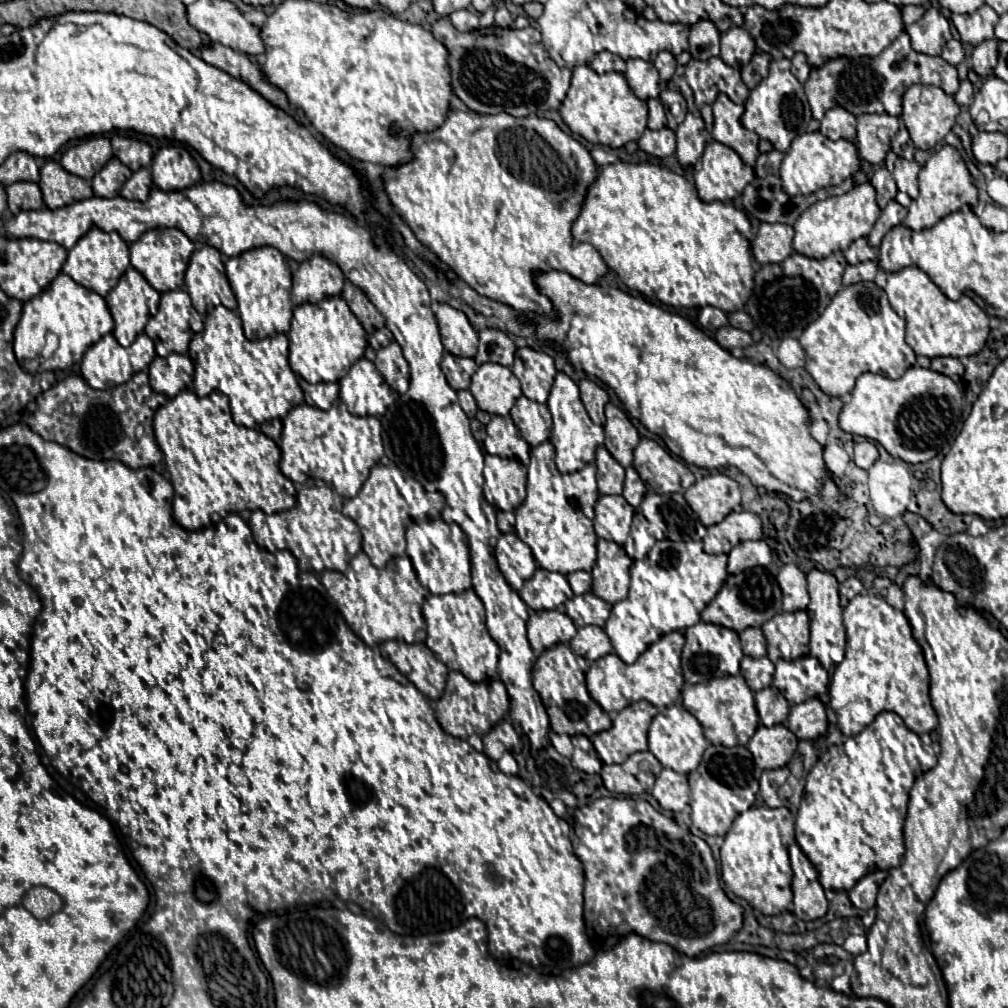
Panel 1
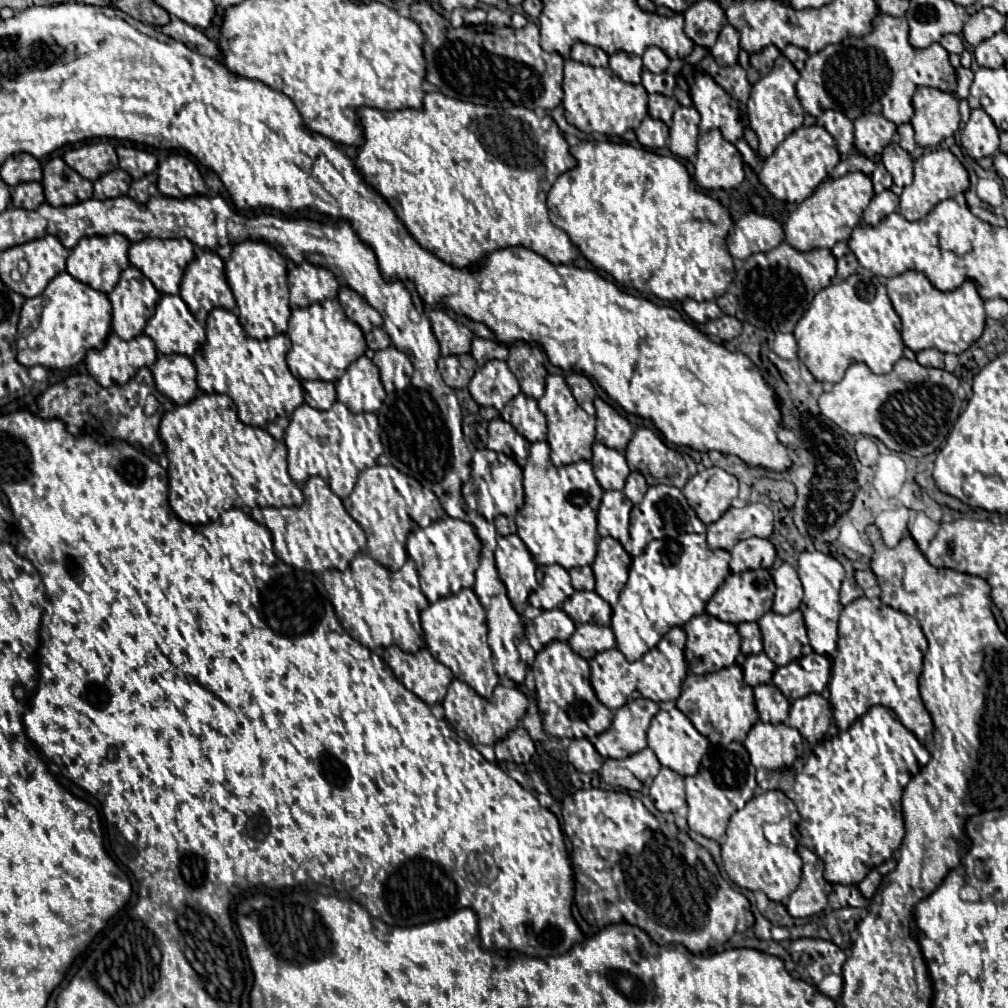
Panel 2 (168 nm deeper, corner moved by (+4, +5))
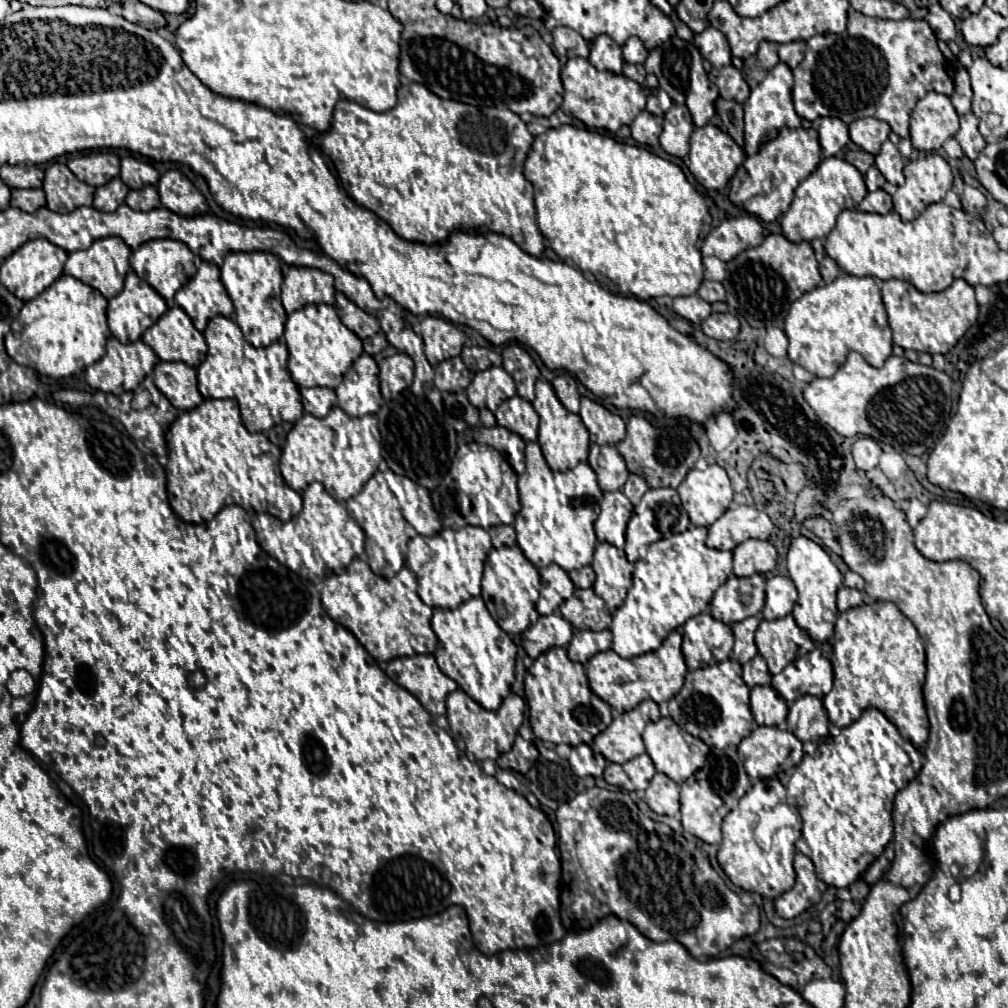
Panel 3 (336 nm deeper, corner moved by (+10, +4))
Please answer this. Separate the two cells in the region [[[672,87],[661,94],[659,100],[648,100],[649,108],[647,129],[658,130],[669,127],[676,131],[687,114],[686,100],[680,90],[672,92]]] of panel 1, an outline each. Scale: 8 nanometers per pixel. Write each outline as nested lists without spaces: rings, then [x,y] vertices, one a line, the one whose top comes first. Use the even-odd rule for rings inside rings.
[[[672,87],[666,89],[661,94],[661,103],[667,116],[667,127],[676,131],[687,114],[686,100],[681,95],[680,90],[672,92]]]
[[[661,99],[648,100],[647,106],[649,108],[647,129],[658,130],[667,127],[667,116],[661,103]]]

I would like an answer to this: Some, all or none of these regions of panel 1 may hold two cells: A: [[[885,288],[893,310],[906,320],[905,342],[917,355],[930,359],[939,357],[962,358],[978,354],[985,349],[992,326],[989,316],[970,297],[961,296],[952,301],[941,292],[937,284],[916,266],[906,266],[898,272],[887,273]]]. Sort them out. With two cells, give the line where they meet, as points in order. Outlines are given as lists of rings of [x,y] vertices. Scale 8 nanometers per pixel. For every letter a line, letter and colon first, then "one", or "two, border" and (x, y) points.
A: one

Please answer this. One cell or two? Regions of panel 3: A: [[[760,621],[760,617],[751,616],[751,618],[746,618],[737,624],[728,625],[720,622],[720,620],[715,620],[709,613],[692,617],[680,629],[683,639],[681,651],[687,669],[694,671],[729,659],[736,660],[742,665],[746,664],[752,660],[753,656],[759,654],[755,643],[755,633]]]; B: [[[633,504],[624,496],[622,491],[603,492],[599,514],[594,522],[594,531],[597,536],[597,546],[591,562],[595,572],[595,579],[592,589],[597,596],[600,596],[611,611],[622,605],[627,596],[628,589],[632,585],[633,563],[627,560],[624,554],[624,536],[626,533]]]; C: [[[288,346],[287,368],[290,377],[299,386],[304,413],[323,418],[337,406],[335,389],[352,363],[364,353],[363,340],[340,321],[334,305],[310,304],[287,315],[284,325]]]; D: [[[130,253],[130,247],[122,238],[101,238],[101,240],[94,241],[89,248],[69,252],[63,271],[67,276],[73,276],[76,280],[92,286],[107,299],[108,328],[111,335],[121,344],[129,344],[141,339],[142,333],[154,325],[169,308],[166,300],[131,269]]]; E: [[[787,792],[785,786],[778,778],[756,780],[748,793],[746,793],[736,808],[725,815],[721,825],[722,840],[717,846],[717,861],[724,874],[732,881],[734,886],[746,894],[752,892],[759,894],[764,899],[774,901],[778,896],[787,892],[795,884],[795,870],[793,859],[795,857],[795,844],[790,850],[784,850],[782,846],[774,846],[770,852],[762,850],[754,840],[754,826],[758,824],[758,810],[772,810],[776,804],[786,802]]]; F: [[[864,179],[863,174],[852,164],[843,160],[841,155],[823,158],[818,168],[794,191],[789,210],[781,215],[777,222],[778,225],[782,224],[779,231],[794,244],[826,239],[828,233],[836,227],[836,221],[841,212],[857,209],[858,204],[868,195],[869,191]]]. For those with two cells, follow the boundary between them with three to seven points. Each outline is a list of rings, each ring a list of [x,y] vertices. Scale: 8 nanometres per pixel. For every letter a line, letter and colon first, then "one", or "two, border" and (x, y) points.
A: two, border (731, 625), (733, 638), (731, 658)
B: two, border (597, 541), (607, 541), (622, 549)
C: two, border (299, 387), (324, 386), (334, 389)
D: two, border (130, 268), (125, 274), (123, 285), (119, 292), (107, 299)
E: one
F: one

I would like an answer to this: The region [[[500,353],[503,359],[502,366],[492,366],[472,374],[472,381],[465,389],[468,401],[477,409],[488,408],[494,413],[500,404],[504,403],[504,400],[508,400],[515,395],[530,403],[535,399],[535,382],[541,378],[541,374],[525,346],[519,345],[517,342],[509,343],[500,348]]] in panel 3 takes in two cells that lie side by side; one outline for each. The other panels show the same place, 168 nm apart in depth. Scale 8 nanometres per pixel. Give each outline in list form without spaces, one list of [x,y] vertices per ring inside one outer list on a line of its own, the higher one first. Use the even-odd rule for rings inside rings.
[[[517,342],[509,343],[500,348],[503,368],[512,376],[516,383],[517,395],[528,402],[535,399],[535,382],[541,378],[540,370],[525,346]]]
[[[492,366],[472,374],[472,381],[465,389],[468,401],[477,409],[488,408],[494,413],[504,400],[517,395],[516,383],[503,366]]]

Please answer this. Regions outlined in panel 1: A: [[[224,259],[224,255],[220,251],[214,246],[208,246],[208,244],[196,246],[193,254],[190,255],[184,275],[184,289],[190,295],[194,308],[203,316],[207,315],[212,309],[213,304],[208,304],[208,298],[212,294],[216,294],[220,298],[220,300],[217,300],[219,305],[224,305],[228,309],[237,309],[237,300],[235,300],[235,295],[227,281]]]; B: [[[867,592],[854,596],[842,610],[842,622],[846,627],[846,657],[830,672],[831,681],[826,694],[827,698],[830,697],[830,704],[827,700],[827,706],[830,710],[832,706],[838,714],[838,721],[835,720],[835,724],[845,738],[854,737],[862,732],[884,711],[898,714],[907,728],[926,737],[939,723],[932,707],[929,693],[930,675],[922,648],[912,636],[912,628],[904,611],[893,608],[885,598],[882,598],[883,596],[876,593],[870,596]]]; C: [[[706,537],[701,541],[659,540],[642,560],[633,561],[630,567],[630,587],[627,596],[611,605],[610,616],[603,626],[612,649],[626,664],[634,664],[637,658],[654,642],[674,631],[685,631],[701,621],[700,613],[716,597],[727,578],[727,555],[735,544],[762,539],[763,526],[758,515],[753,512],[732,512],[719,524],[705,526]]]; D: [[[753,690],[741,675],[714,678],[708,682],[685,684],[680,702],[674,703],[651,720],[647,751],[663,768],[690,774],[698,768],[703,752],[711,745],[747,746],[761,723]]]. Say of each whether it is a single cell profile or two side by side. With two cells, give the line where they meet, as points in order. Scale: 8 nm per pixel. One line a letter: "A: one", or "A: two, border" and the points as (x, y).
A: one
B: one
C: two, border (701, 541), (702, 548), (706, 552), (712, 554), (725, 552), (727, 554)
D: two, border (679, 702), (695, 717), (710, 743)

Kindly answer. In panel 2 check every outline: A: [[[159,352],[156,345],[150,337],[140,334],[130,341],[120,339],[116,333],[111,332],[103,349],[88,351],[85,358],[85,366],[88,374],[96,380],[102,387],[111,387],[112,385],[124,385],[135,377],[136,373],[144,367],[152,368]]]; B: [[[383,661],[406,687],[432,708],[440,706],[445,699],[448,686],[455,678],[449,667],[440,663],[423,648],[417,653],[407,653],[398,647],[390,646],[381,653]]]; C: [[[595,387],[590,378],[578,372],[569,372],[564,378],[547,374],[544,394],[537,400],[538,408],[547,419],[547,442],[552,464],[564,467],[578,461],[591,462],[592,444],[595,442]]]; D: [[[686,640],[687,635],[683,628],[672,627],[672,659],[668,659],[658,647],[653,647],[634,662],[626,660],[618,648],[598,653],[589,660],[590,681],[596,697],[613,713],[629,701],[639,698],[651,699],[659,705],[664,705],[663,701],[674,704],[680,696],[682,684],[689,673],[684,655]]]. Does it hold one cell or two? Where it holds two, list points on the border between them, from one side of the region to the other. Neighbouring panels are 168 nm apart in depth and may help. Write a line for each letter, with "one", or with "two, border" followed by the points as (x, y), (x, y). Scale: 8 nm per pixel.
A: one
B: one
C: two, border (565, 378), (565, 383), (575, 401), (594, 418)
D: one

